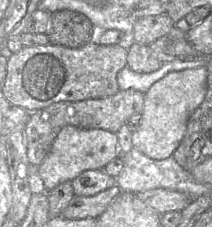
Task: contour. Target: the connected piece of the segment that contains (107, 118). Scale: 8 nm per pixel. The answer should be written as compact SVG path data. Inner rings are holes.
M133 89L119 90L115 95L86 99L80 101L62 101L38 111L30 112L30 118L25 127L27 138L27 155L33 166L40 166L48 155L52 144L61 129L72 125L83 129L103 129L117 133L136 113L142 113L145 94Z

